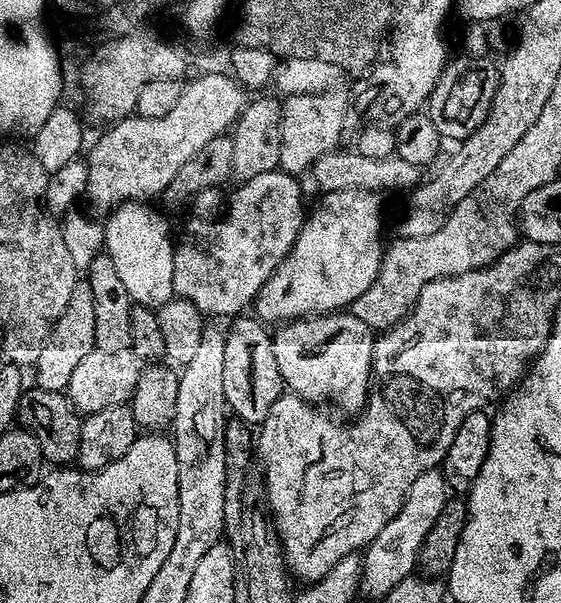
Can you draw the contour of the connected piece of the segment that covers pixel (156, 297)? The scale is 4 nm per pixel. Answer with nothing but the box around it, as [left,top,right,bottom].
[104,201,174,310]

